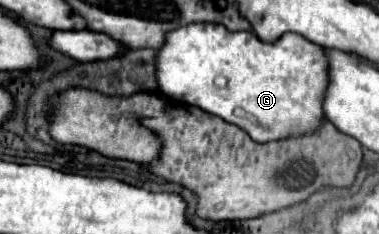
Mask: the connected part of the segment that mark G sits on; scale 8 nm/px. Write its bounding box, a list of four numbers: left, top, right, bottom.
[157,22,327,142]

